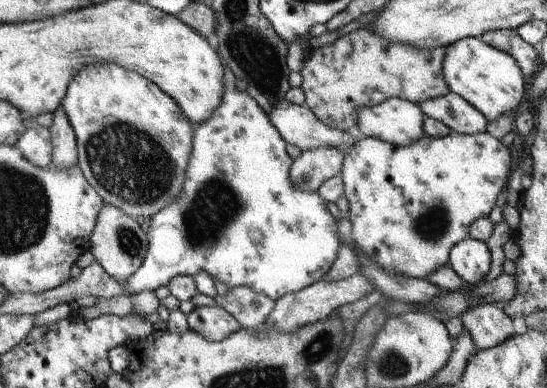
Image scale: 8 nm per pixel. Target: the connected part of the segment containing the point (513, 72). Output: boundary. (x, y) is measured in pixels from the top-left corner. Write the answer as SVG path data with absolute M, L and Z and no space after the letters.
M469 37L445 47L442 75L451 93L465 99L489 121L521 106L525 81L519 63L510 54L494 49L483 39Z

